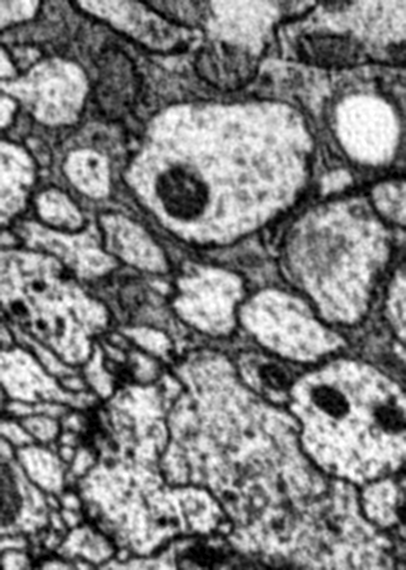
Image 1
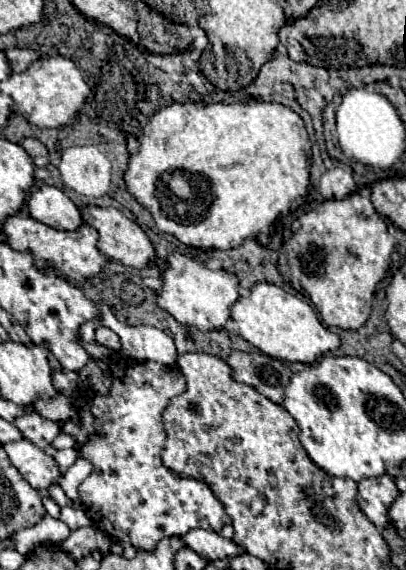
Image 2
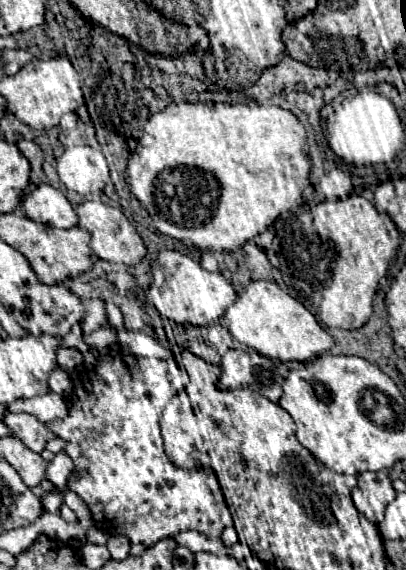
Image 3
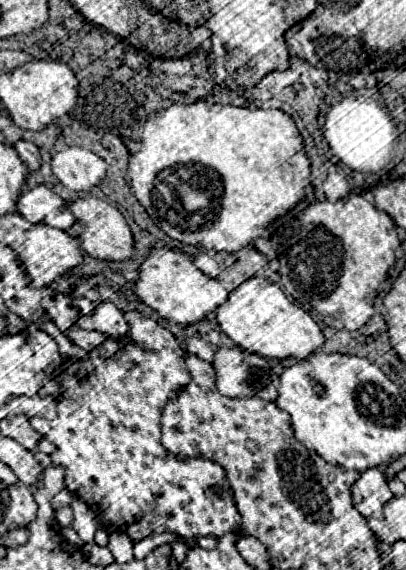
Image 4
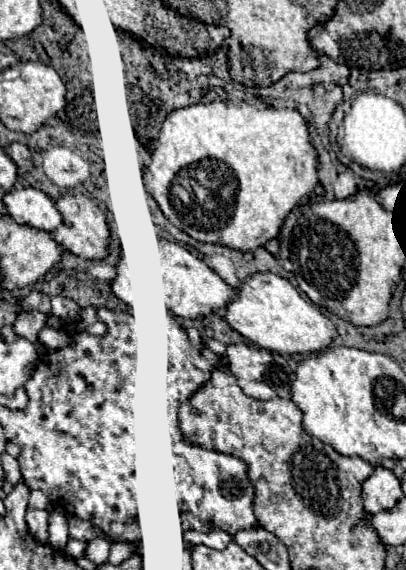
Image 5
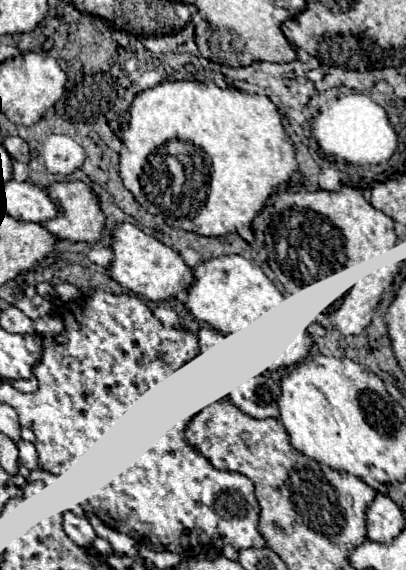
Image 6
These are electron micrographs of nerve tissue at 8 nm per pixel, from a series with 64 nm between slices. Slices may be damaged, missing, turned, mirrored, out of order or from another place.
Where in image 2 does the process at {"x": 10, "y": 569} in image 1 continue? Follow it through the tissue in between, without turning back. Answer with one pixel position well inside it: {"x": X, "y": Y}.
{"x": 10, "y": 560}

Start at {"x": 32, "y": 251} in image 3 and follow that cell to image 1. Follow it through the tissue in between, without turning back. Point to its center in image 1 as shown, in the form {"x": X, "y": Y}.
{"x": 83, "y": 252}

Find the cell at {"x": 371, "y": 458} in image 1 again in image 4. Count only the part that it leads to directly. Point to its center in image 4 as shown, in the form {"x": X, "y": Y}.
{"x": 343, "y": 407}

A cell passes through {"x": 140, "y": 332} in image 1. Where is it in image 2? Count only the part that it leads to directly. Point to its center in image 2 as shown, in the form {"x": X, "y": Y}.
{"x": 140, "y": 343}

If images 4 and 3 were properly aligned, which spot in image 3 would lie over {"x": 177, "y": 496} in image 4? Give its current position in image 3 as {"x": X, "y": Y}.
{"x": 177, "y": 496}

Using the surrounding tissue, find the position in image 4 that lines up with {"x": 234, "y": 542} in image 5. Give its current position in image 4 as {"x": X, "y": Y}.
{"x": 221, "y": 544}

